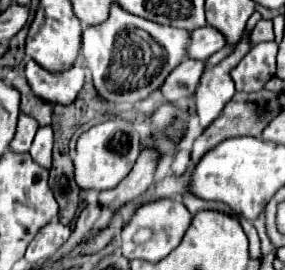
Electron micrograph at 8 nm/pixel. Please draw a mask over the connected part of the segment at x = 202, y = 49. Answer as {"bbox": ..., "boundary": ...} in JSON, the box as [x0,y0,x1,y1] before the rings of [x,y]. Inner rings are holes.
{"bbox":[188,25,224,61],"boundary":[[[210,25],[200,27],[190,33],[190,45],[188,45],[188,57],[196,61],[206,61],[212,53],[220,51],[224,47],[224,37],[216,29],[210,29]]]}

